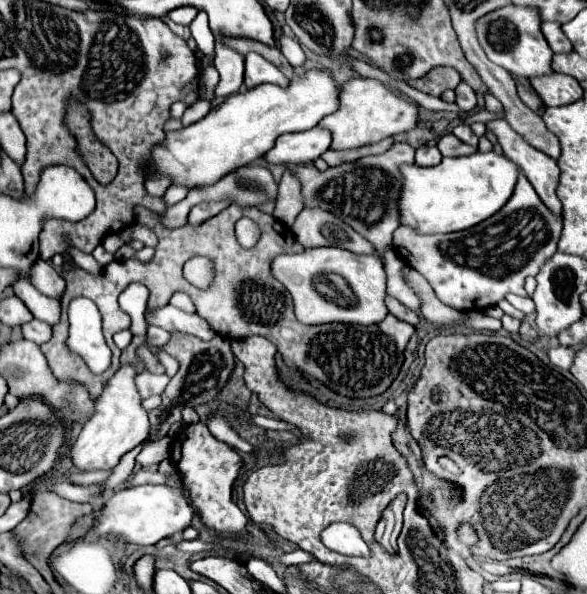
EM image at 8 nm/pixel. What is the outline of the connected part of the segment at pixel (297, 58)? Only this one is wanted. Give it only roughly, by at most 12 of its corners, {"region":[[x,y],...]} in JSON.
{"region":[[278,37],[280,51],[292,67],[300,67],[306,55],[296,39]]}

